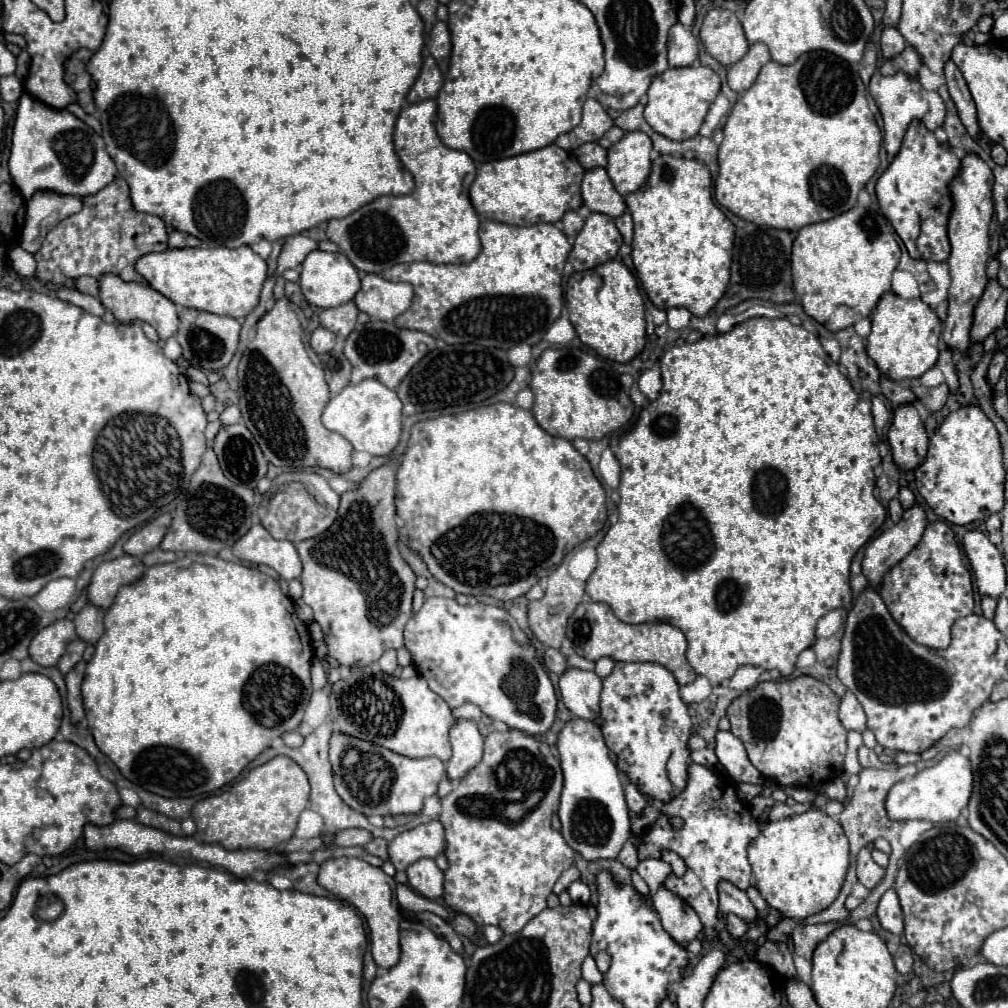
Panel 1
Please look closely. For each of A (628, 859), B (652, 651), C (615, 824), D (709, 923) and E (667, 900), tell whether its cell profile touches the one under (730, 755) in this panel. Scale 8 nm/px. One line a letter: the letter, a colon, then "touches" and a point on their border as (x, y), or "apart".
A: apart
B: apart
C: apart
D: touches (728, 776)
E: apart

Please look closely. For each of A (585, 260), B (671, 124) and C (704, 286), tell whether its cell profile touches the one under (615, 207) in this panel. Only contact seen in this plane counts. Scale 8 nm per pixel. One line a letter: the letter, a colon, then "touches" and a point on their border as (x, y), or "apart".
A: touches (602, 213)
B: apart
C: touches (625, 203)

